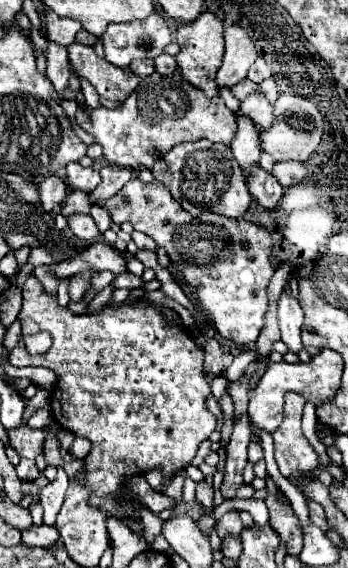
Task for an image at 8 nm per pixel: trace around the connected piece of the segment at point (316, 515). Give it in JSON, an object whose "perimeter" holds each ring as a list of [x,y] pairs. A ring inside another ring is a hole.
{"perimeter":[[[306,497],[306,501],[308,501],[308,507],[310,507],[310,521],[312,521],[316,527],[320,527],[322,531],[326,531],[328,525],[326,525],[326,517],[324,517],[322,507],[320,507],[318,503],[312,503],[312,499],[308,499],[308,497]]]}

